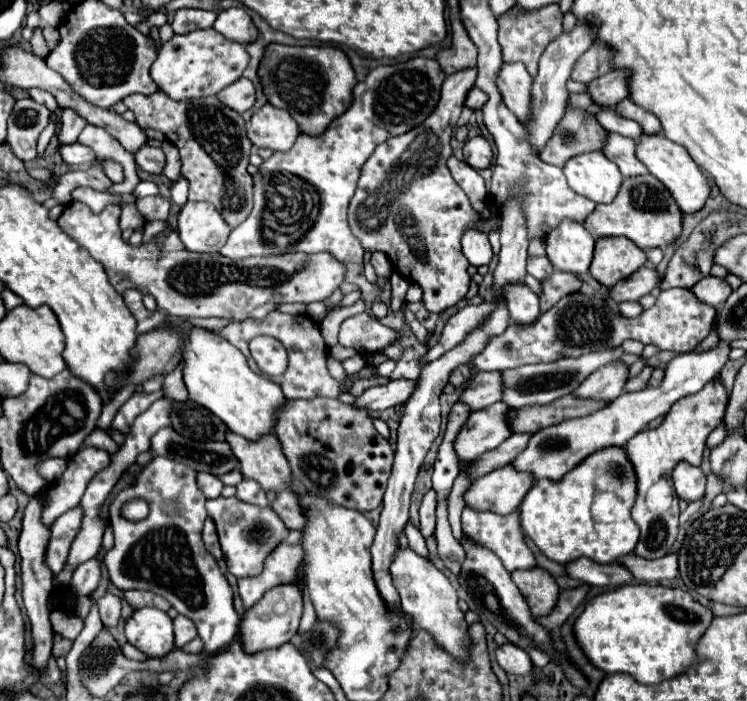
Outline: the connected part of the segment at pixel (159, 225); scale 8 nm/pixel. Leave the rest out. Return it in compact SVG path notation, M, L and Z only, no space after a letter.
M148 221L144 226L144 236L142 238L143 242L149 242L152 240L159 232L165 229L167 226L167 221Z

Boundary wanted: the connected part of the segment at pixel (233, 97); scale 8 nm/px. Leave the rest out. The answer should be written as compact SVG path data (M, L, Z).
M240 78L222 92L218 92L216 98L220 98L224 106L230 106L238 114L242 114L254 106L254 84L248 78Z

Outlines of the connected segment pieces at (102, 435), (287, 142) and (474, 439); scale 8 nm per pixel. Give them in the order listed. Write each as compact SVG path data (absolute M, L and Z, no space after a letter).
M94 430L86 440L84 440L84 444L82 446L92 446L92 448L102 448L102 450L106 450L106 452L110 452L110 454L114 454L116 450L118 450L118 446L116 446L116 442L104 432L104 430Z
M264 104L252 114L246 130L254 146L280 152L288 152L300 136L300 128L292 116L286 110L274 108L272 104Z
M504 402L472 412L454 442L458 458L476 460L480 454L500 446L512 434L512 428L508 426L508 412L510 408L504 406Z

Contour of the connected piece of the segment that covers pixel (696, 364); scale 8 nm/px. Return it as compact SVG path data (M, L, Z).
M718 342L714 348L706 352L678 354L666 364L664 378L658 388L624 392L620 394L620 398L616 398L612 404L608 404L604 410L598 410L596 414L566 420L566 422L560 422L558 426L548 426L544 430L538 430L530 438L528 448L522 454L518 454L512 464L516 466L516 470L532 472L534 480L544 476L552 480L560 480L578 462L582 462L584 456L592 454L594 450L602 450L606 446L624 446L632 436L644 430L648 422L652 422L658 416L664 416L676 400L702 390L704 384L708 384L720 374L720 370L728 362L728 354L730 354L730 342Z

